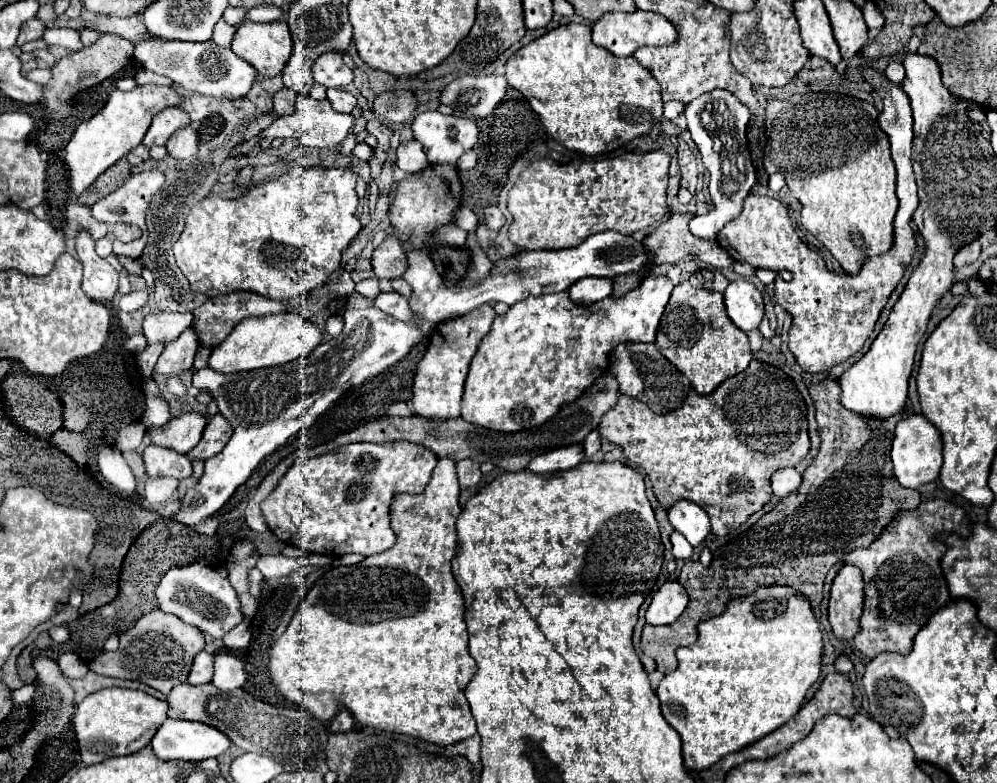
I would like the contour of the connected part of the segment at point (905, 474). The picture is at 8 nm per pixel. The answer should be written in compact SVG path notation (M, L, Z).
M913 414L901 420L895 428L891 458L895 466L895 476L901 486L919 488L927 482L933 482L939 476L939 468L943 464L943 444L939 430L923 414Z

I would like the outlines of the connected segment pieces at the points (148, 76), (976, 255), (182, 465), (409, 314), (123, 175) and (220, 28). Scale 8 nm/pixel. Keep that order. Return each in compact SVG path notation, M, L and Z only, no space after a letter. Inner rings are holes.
M141 70L137 76L135 76L137 84L161 84L161 86L171 86L173 82L161 74L153 74L151 70Z
M973 240L971 244L967 244L965 248L961 248L957 252L957 258L955 258L955 268L961 268L961 266L967 266L967 264L973 264L981 258L981 244L979 240Z
M147 446L143 452L143 460L147 466L147 476L169 476L169 478L189 478L191 462L187 456L177 454L175 450L165 450L161 446Z
M381 292L375 298L375 306L383 312L387 312L389 316L401 320L401 322L415 322L415 312L411 310L409 302L405 296L397 294L397 292Z
M121 158L121 162L115 162L109 170L105 170L105 172L101 174L101 178L97 178L97 182L93 182L93 186L89 186L89 188L77 198L77 202L83 204L83 206L91 206L91 204L95 204L97 200L105 198L107 194L115 192L129 176L131 176L129 164L127 164L125 158Z
M219 22L219 24L215 26L215 32L213 32L213 38L211 38L211 40L213 40L217 46L229 48L233 34L235 34L235 28L233 28L233 26L229 26L229 24L225 24L225 22Z

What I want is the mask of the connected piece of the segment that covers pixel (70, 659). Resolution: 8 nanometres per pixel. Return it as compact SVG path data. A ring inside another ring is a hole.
M73 652L61 654L57 658L57 666L67 678L81 678L81 676L85 676L89 672L89 666L85 662L81 662L79 656L73 654Z

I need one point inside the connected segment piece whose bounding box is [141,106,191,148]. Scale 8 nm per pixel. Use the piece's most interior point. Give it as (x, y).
(166, 123)

